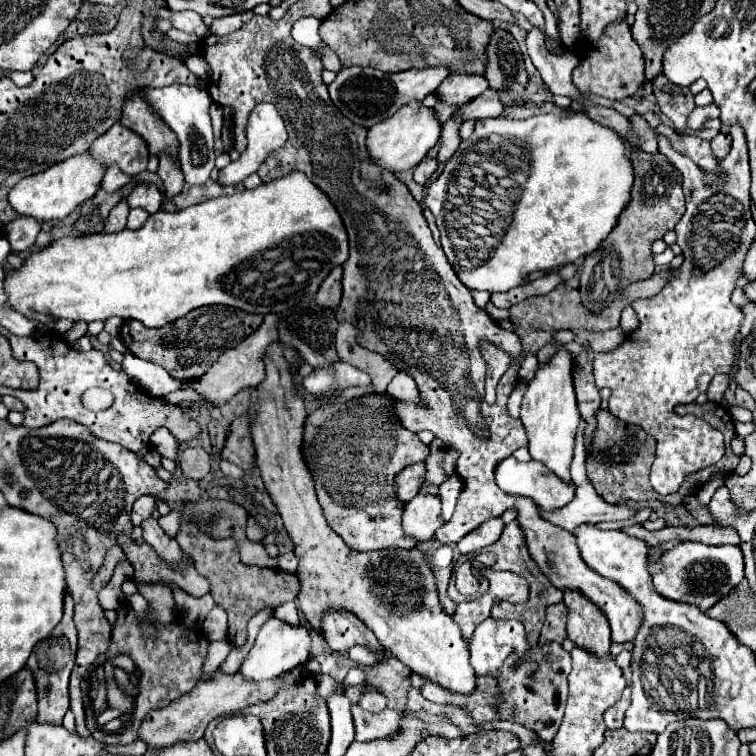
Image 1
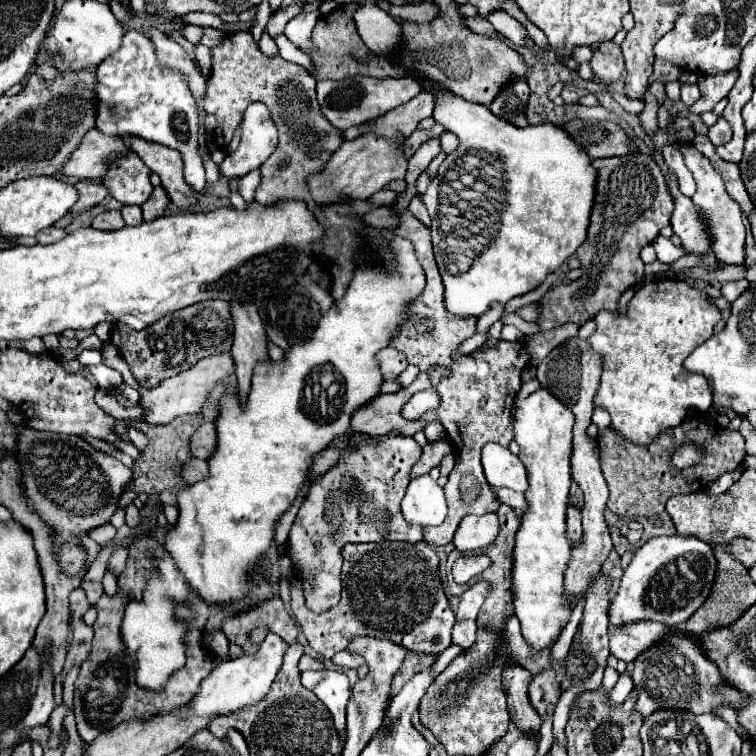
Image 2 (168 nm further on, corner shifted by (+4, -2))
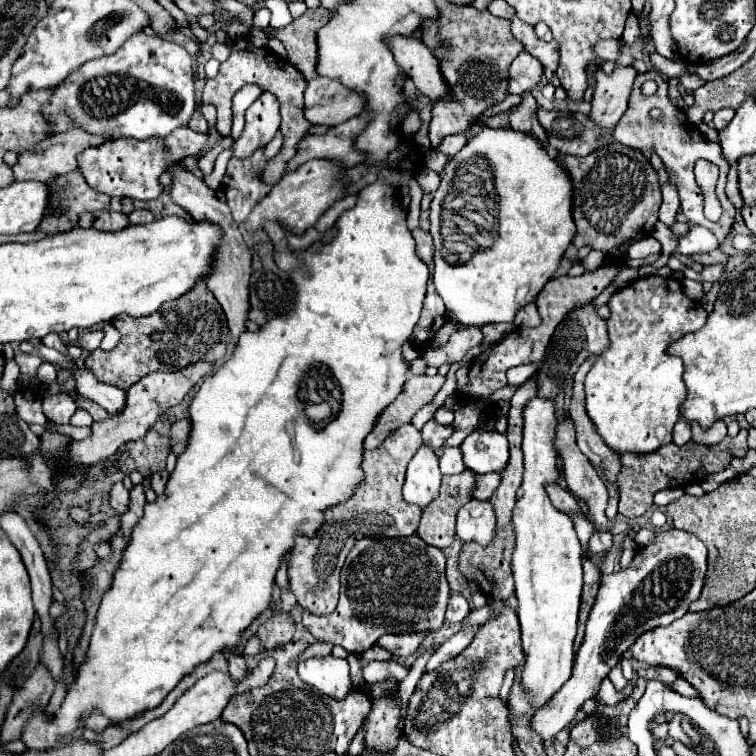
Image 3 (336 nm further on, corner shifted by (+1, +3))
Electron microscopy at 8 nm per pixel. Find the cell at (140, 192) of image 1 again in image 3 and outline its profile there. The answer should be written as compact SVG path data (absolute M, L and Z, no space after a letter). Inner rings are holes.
M176 129L168 137L152 137L146 141L138 139L112 139L106 145L86 149L80 155L80 173L88 185L110 197L128 197L134 201L152 201L162 193L158 177L166 171L166 165L182 161L188 155L198 155L208 145L208 135L192 129Z

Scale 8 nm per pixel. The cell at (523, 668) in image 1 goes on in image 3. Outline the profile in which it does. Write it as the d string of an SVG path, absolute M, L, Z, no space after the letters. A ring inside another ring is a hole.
M452 593L452 601L448 603L448 611L446 611L446 621L448 623L462 623L468 613L470 613L470 603L466 601L466 597Z

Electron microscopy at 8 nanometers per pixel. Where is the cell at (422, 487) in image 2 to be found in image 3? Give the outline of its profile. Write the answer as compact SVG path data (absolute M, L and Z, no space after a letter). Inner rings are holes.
M424 443L408 463L404 501L418 505L420 509L426 509L440 495L440 485L442 485L442 473L438 469L438 457Z

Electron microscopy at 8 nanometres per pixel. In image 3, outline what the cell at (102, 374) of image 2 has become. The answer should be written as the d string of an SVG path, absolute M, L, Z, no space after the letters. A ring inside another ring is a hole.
M43 362L38 369L38 379L41 383L49 384L56 380L57 373L54 370L54 365L48 362Z

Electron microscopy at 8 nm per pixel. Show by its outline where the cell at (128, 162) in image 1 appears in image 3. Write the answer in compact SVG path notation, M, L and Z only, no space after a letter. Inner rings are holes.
M72 127L66 133L56 133L52 135L48 141L42 141L34 151L22 153L18 155L18 163L12 167L14 169L14 177L18 181L26 181L26 179L36 179L36 181L48 181L48 177L56 177L56 175L66 175L78 169L78 155L82 151L86 151L88 147L98 147L102 145L106 139L100 135L92 135L80 127Z

